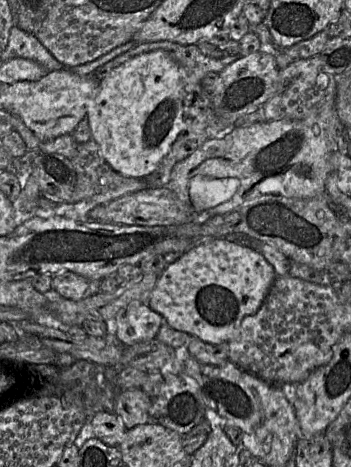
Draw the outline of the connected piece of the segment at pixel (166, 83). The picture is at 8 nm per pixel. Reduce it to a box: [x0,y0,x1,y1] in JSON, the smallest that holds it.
[87,50,184,179]

